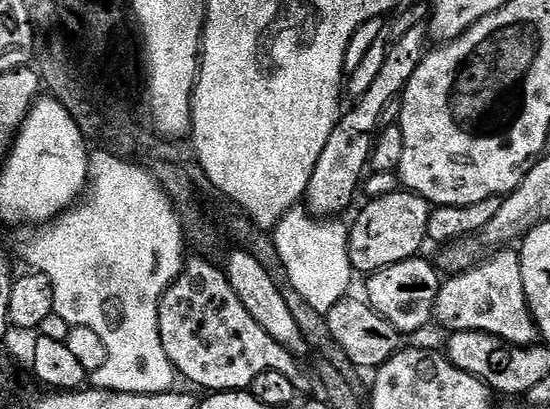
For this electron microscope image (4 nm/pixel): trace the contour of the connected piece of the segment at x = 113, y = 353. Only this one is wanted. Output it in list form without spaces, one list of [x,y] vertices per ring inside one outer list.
[[[93,148],[88,155],[88,180],[90,188],[87,190],[86,196],[79,203],[65,209],[59,217],[47,222],[39,231],[33,232],[36,234],[33,235],[32,242],[21,251],[20,257],[24,261],[29,261],[32,264],[29,266],[33,270],[45,273],[50,279],[50,283],[54,287],[52,311],[62,315],[62,319],[66,319],[69,327],[73,325],[90,327],[90,331],[97,333],[102,338],[102,343],[106,343],[106,363],[102,363],[102,367],[98,367],[98,371],[90,374],[91,388],[109,389],[110,391],[122,391],[126,389],[134,393],[165,393],[166,390],[173,388],[177,384],[178,374],[166,355],[166,347],[162,347],[162,335],[158,327],[158,311],[160,310],[162,295],[172,286],[172,280],[184,270],[186,264],[186,256],[184,257],[186,242],[183,228],[180,225],[179,215],[176,213],[175,207],[167,195],[167,191],[157,178],[152,178],[144,170],[147,168],[143,164],[137,163],[132,159],[125,159],[109,151],[107,148],[99,148]]]

